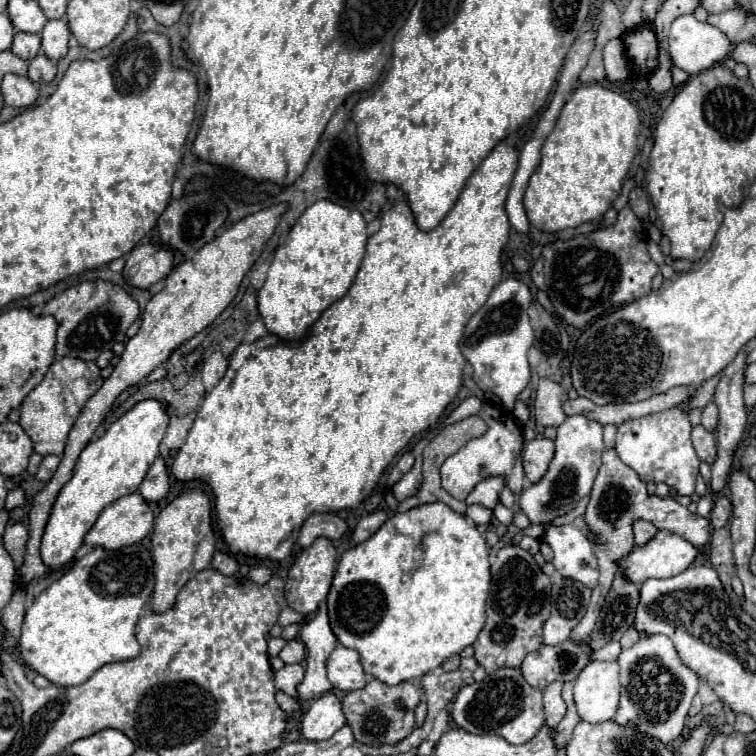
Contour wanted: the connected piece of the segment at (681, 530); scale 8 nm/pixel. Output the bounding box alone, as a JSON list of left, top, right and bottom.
[570,449,710,641]

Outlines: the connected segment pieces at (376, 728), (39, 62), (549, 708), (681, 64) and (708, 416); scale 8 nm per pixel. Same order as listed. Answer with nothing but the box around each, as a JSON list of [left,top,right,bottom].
[[342,679,420,747],[28,53,56,83],[544,683,566,729],[670,15,730,75],[702,403,718,433]]

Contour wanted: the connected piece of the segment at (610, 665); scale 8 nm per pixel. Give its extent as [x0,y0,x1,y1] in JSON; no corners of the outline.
[574,661,620,721]

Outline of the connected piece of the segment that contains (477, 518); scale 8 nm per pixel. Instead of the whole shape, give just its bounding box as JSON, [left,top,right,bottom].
[466,505,492,525]

